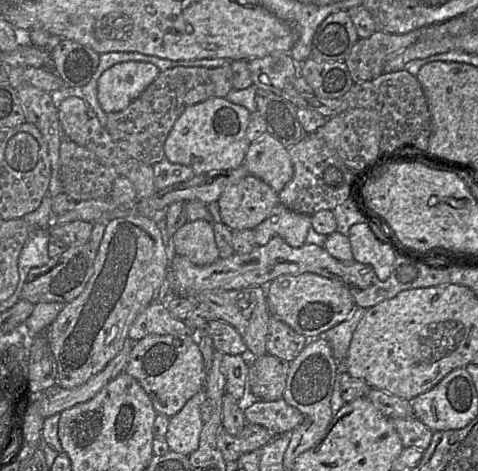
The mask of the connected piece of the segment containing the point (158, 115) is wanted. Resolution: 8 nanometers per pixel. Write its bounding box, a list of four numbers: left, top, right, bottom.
[106,63,232,166]

